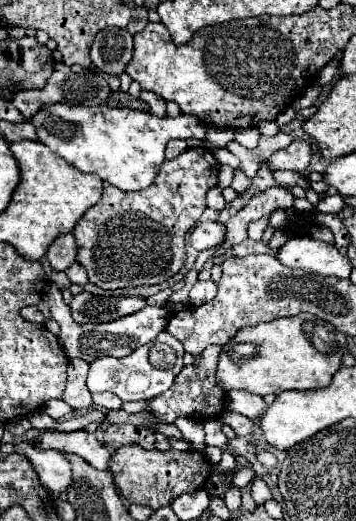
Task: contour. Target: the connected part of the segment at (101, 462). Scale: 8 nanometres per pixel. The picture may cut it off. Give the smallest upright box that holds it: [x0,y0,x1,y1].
[33,431,111,469]

